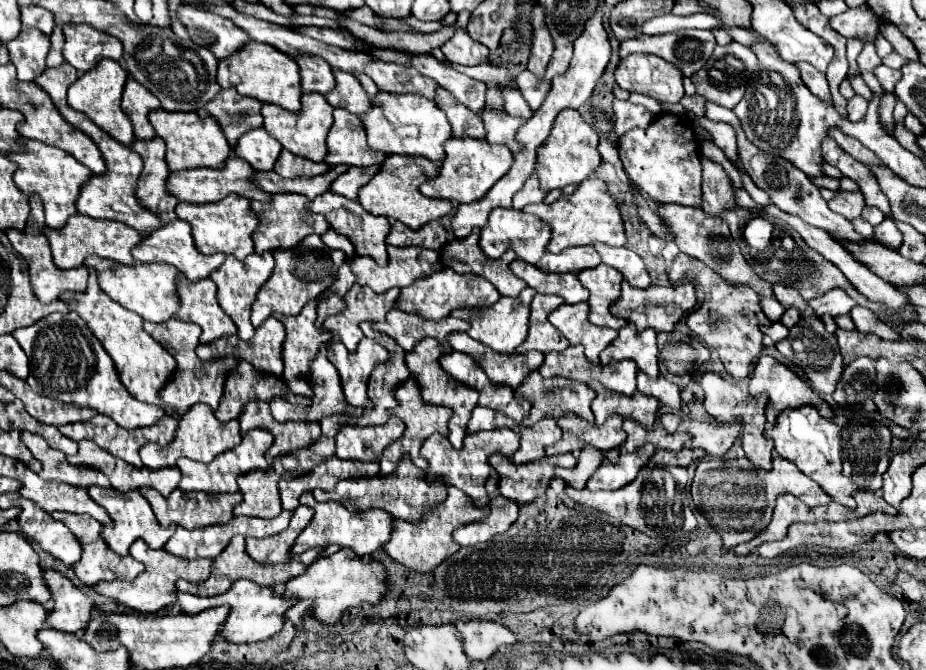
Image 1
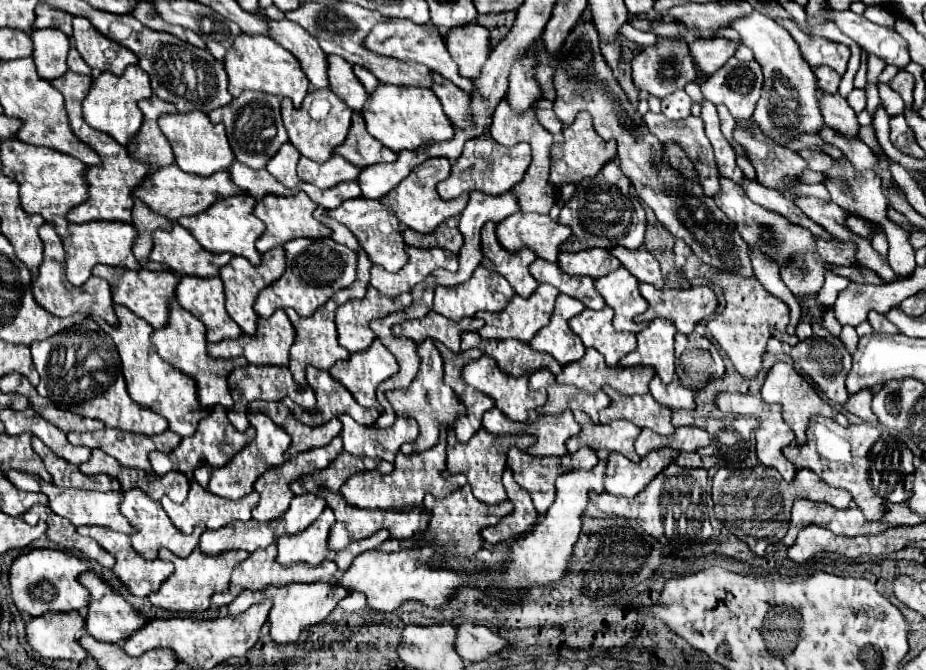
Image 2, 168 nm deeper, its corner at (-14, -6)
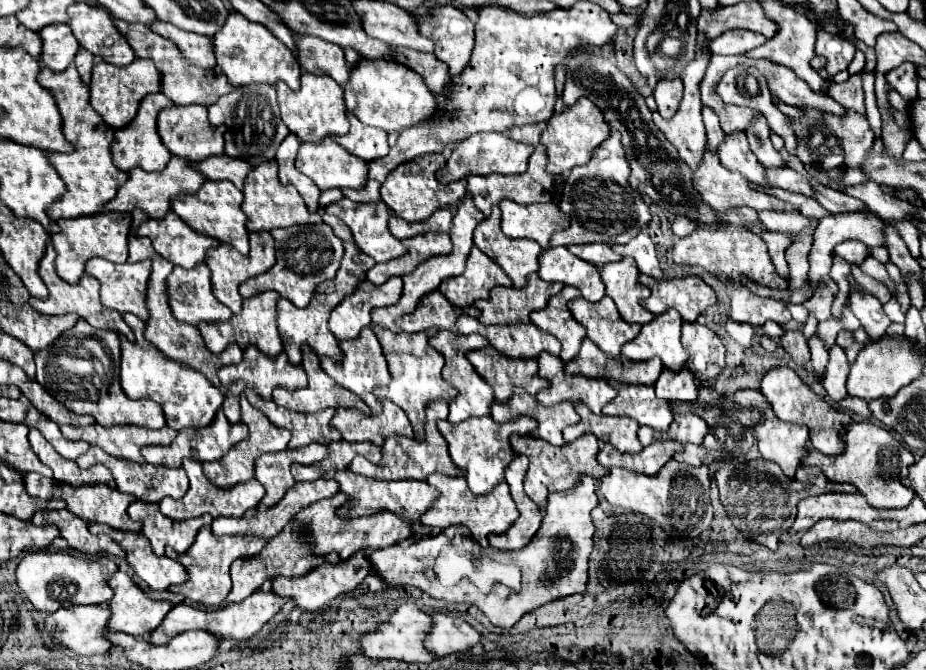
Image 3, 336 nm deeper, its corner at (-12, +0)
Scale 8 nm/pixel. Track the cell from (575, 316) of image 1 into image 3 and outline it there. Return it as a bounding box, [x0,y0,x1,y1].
[568,296,640,356]

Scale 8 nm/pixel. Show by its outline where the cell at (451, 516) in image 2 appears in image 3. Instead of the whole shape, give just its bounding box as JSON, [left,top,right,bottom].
[421,474,518,548]

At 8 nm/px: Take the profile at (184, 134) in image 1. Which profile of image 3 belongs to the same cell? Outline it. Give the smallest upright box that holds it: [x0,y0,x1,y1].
[158,106,224,162]

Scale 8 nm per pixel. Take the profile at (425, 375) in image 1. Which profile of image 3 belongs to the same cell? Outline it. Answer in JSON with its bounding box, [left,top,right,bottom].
[442,354,492,424]

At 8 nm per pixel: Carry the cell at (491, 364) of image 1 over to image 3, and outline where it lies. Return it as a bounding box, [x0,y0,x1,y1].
[456,314,560,358]

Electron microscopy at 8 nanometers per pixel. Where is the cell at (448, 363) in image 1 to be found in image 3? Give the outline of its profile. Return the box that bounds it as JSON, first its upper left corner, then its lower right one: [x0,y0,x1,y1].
[468,346,548,402]

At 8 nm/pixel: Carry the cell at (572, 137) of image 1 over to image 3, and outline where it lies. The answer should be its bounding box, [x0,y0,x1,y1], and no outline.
[540,98,610,174]

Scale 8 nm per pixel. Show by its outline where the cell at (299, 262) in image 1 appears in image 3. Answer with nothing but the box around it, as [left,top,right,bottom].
[240,222,344,308]

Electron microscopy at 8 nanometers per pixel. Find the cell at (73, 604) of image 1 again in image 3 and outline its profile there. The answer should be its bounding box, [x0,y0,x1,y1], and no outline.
[110,570,174,636]

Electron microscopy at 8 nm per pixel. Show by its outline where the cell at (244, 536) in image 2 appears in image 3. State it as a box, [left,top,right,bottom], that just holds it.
[212,480,340,538]

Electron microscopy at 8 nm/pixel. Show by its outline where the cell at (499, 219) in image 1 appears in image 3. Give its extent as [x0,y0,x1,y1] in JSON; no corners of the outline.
[500,200,570,248]

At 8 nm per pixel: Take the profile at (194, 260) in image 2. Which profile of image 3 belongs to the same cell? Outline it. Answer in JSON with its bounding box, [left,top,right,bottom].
[136,210,220,268]

